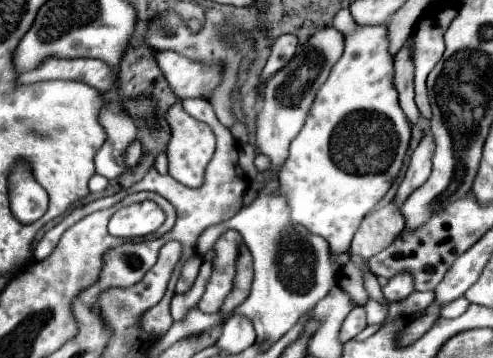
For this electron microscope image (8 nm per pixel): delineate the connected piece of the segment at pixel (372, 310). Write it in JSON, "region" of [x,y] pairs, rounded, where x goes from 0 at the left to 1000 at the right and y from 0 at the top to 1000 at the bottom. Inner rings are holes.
{"region":[[[757,835],[744,841],[740,869],[744,869],[744,902],[748,902],[748,908],[773,902],[773,897],[785,885],[785,852],[769,852],[769,846],[757,841]]]}

